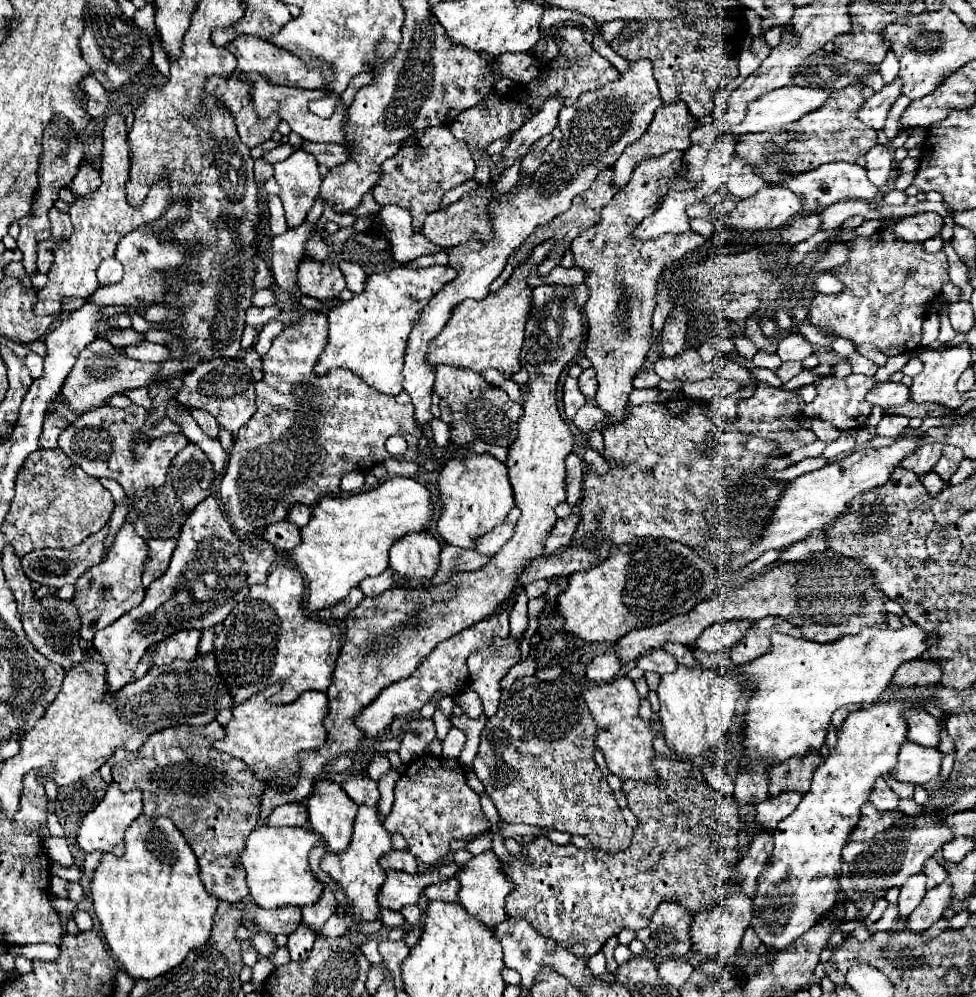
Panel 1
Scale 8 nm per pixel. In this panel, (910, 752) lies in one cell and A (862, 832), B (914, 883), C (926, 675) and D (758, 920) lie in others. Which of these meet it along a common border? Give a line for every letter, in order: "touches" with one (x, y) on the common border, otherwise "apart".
A: apart
B: apart
C: apart
D: touches (898, 756)

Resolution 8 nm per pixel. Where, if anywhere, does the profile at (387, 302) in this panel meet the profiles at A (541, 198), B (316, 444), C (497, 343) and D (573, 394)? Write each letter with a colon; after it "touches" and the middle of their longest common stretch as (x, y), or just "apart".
A: touches (419, 319)
B: touches (343, 368)
C: apart
D: apart

